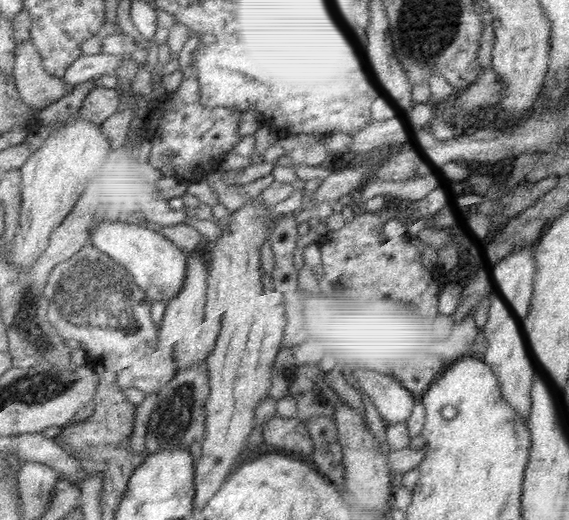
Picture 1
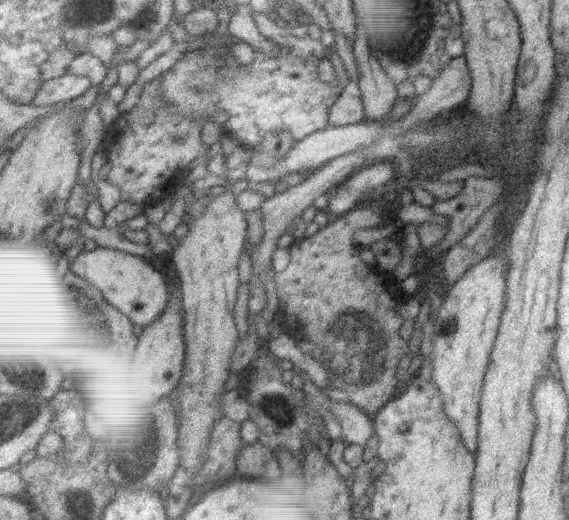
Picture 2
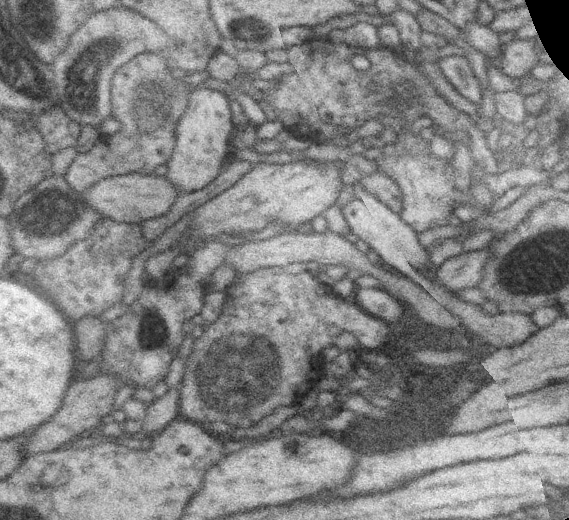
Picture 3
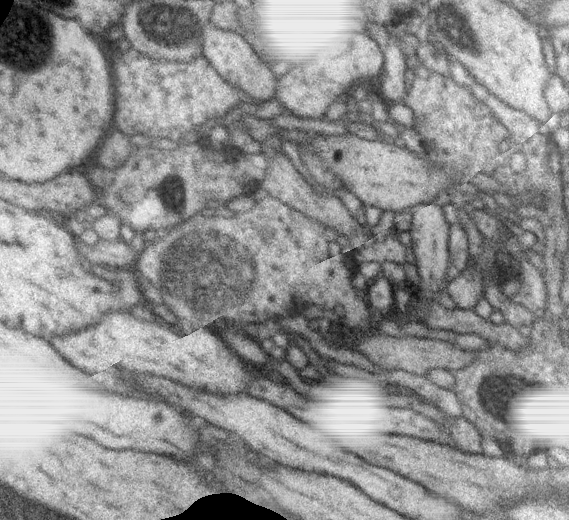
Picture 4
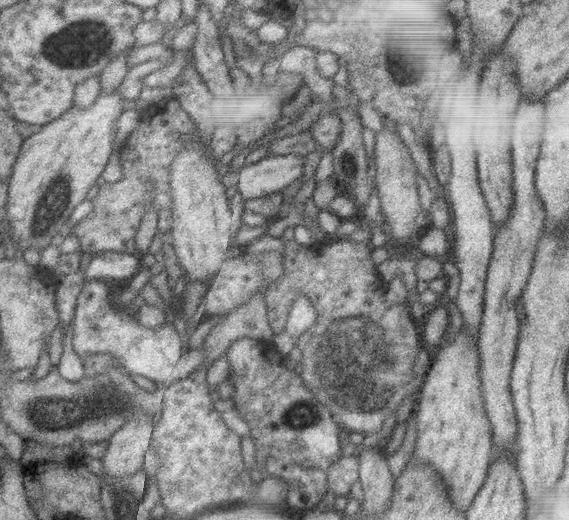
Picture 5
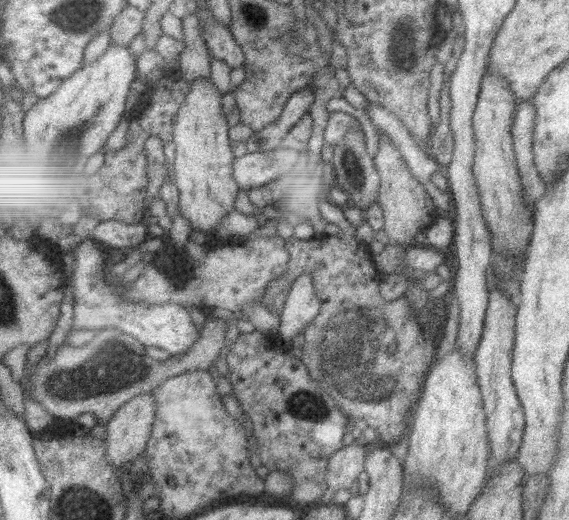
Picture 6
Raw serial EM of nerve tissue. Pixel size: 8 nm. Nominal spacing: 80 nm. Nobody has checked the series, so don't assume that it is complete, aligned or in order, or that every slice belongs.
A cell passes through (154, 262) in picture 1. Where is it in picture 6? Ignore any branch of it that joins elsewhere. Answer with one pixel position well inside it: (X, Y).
(98, 304)

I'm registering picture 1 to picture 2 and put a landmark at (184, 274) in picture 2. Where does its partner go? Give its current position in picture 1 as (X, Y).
(211, 260)

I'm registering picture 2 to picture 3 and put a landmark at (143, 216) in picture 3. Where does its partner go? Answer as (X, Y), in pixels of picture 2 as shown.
(175, 372)

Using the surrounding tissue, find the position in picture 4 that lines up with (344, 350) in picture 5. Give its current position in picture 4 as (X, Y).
(222, 263)

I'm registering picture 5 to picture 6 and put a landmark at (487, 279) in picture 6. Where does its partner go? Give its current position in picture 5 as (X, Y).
(487, 291)

